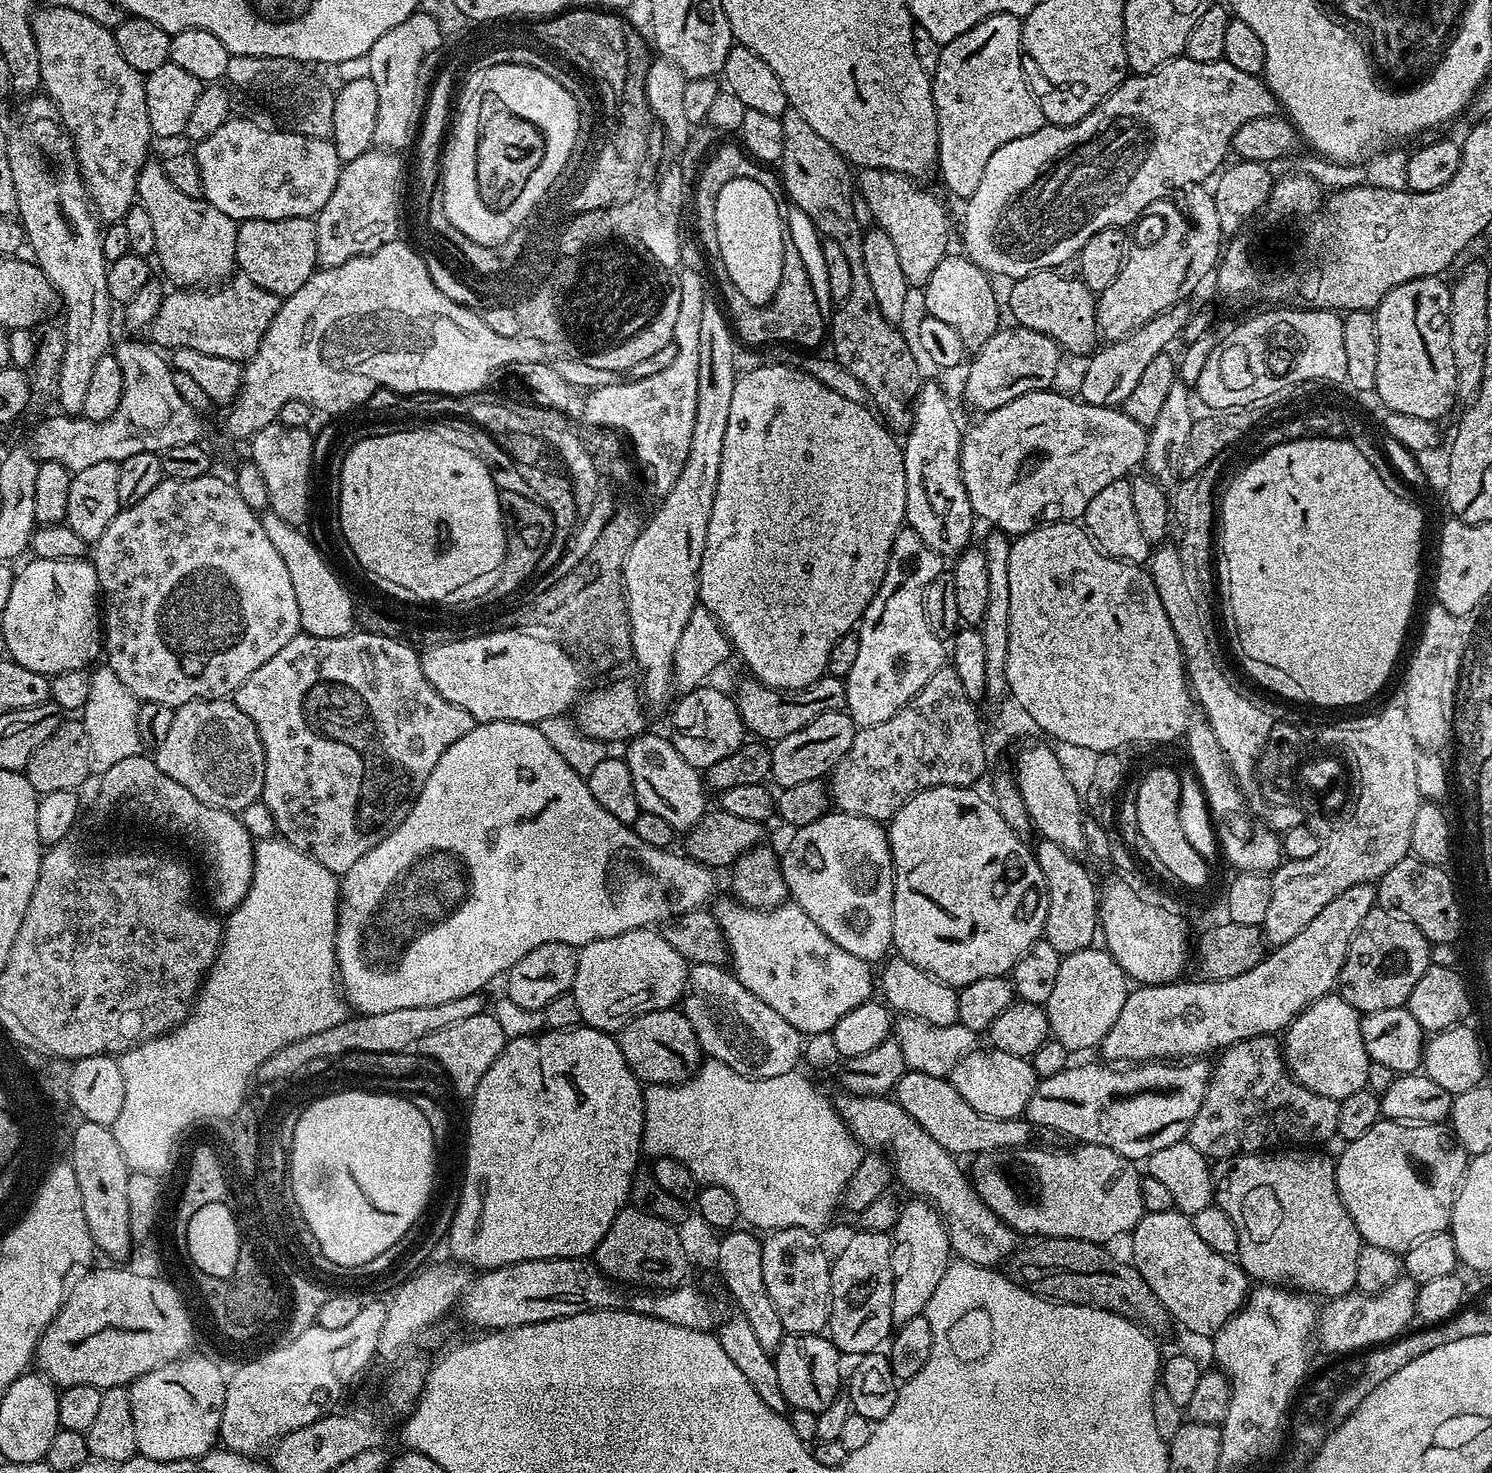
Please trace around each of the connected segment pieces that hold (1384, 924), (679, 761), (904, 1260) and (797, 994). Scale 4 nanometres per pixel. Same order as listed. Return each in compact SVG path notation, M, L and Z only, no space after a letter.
M1374 906L1366 914L1366 918L1362 918L1362 926L1350 942L1350 950L1346 954L1346 962L1342 966L1338 981L1340 997L1361 1014L1405 1007L1410 998L1410 990L1414 990L1418 978L1422 978L1430 963L1430 942L1424 937L1422 930L1418 930L1418 926L1414 926L1414 922L1407 918L1399 914L1391 916L1380 908L1383 907Z
M651 730L633 736L627 741L622 758L630 766L630 778L634 782L634 794L638 798L641 809L650 814L658 814L670 822L678 830L687 830L704 817L705 785L701 773L673 746L667 735L655 736Z
M916 1198L899 1209L892 1237L892 1273L894 1274L894 1298L890 1298L890 1314L893 1325L910 1322L910 1318L922 1316L924 1307L934 1295L942 1274L946 1274L954 1253L948 1241L944 1220L931 1204Z
M735 898L719 900L715 901L714 915L728 944L732 975L800 1033L831 1032L854 1006L873 999L873 965L850 950L842 950L802 906L785 902L765 910L747 908Z

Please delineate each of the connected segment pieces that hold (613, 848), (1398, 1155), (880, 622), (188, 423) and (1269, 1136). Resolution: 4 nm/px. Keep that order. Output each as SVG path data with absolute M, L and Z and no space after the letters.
M505 720L476 724L470 734L458 738L458 742L454 742L454 746L438 758L438 766L434 766L430 778L426 778L410 814L406 814L403 822L339 877L340 905L336 915L334 957L338 984L349 1009L360 1014L386 1014L386 1010L402 1010L405 1006L438 1006L438 1002L450 1002L450 998L462 998L484 990L495 976L503 977L509 972L518 958L526 958L530 950L538 950L538 946L546 946L546 942L583 946L602 938L626 934L635 928L659 925L683 912L703 909L707 905L704 903L717 895L716 876L713 869L687 854L679 856L676 850L646 846L631 826L618 822L614 814L602 810L594 794L590 794L587 779L566 766L566 761L550 747L546 738L542 738L534 724Z
M1381 1118L1362 1138L1343 1145L1344 1153L1335 1161L1336 1185L1363 1243L1400 1254L1423 1236L1445 1231L1451 1225L1452 1204L1470 1160L1463 1148L1450 1142L1446 1132L1444 1137L1443 1131L1439 1124L1406 1124Z
M903 527L894 538L894 546L890 550L890 562L886 566L886 574L874 594L874 598L868 603L864 611L864 617L858 625L858 659L854 666L850 666L844 686L844 699L846 711L855 722L857 728L866 726L878 726L878 722L886 722L886 718L894 718L902 706L906 706L920 693L922 686L934 678L934 674L946 664L946 644L940 640L926 626L926 614L924 613L924 595L926 586L934 582L939 572L945 571L945 557L940 556L910 527Z
M140 338L128 339L132 340L117 339L114 344L114 355L122 370L122 394L114 414L105 420L87 420L83 414L55 414L56 416L46 417L32 432L30 451L37 460L62 462L68 472L75 474L95 466L97 462L119 462L134 454L147 452L159 454L162 450L170 450L170 446L195 444L201 439L197 409L191 408L182 394L178 394L169 361L165 357L163 360L160 357L163 355L151 343L143 344Z
M1275 1035L1232 1044L1219 1053L1218 1059L1208 1080L1206 1098L1202 1098L1186 1137L1186 1142L1209 1161L1251 1156L1269 1146L1320 1146L1323 1140L1337 1135L1340 1101L1314 1094L1292 1077Z

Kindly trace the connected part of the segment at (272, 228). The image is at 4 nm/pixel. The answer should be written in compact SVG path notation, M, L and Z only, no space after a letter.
M315 219L245 220L236 229L236 268L250 282L281 298L295 294L318 271Z

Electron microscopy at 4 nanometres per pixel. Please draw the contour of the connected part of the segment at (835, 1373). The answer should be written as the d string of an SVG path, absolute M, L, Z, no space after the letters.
M785 1335L774 1354L778 1382L782 1385L782 1394L786 1394L792 1408L801 1408L820 1413L826 1410L842 1392L842 1372L840 1376L840 1360L842 1353L835 1348L827 1335L798 1336Z

